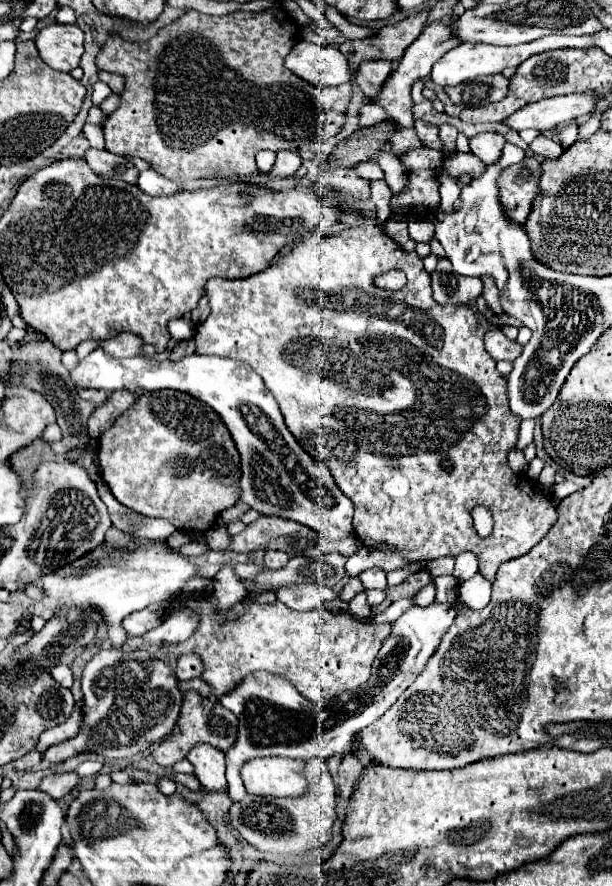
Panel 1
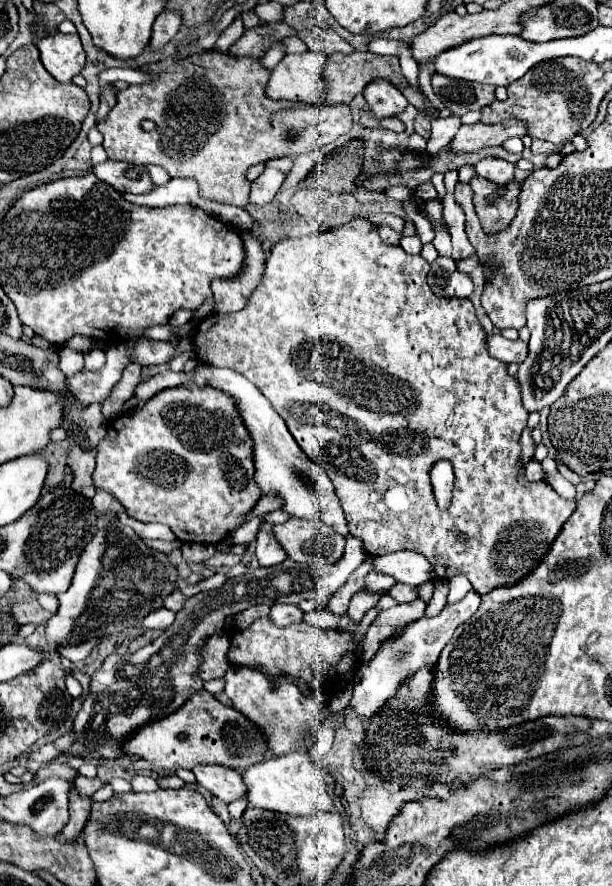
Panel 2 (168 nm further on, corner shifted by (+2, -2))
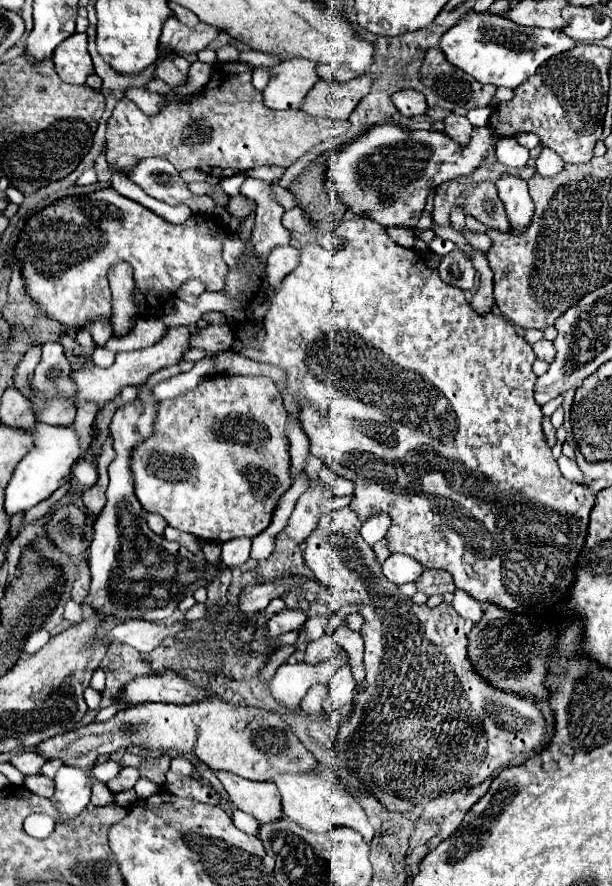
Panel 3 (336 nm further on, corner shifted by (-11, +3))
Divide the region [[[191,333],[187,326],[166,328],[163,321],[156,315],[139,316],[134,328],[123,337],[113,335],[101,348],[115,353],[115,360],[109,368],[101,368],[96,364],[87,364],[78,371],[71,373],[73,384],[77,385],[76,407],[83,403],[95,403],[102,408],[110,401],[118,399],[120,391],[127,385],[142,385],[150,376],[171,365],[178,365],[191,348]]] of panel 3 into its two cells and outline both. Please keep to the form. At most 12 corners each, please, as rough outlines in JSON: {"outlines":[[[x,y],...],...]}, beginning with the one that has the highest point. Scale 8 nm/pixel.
{"outlines":[[[156,315],[139,316],[123,337],[101,348],[122,353],[160,341],[166,325]],[[187,326],[154,345],[115,354],[109,368],[71,373],[76,407],[102,408],[123,387],[178,365],[191,348]]]}

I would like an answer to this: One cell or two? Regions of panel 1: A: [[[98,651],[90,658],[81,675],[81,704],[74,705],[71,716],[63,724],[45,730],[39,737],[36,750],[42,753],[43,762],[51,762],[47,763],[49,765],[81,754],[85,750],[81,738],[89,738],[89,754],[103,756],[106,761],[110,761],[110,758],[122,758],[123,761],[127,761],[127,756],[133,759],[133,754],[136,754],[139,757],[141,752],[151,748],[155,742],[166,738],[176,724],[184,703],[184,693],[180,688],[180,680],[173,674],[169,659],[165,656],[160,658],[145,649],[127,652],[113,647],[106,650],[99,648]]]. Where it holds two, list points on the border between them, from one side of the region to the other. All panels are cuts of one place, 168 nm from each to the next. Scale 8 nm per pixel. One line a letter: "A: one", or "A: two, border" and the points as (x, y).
A: two, border (81, 704), (81, 725), (78, 731), (71, 737), (58, 741), (41, 752)

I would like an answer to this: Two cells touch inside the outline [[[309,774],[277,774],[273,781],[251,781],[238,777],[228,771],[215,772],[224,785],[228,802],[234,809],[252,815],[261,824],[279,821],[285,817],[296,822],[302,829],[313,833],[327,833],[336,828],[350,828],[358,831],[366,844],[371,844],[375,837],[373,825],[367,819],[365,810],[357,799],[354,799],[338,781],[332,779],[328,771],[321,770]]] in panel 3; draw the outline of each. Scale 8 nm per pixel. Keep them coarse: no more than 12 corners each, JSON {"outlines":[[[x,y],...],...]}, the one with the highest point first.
{"outlines":[[[328,771],[277,774],[285,817],[302,829],[375,837],[365,810]],[[215,772],[234,809],[261,824],[284,818],[273,781]]]}

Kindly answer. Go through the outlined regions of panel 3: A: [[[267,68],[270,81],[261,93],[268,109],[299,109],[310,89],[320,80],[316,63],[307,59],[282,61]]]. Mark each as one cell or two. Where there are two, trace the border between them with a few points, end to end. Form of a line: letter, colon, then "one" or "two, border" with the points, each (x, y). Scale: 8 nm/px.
A: one

